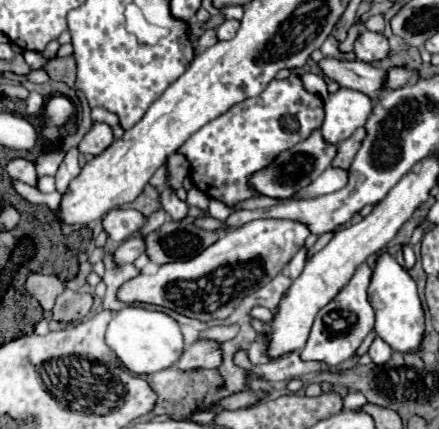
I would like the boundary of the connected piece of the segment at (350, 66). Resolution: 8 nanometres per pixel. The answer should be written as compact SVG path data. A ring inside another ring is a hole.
M322 58L322 62L318 62L320 68L324 70L324 74L332 80L336 80L342 88L350 88L350 90L360 90L364 94L368 94L372 100L378 100L380 94L384 92L384 82L386 82L386 70L382 68L374 68L372 64L354 60L328 60Z

